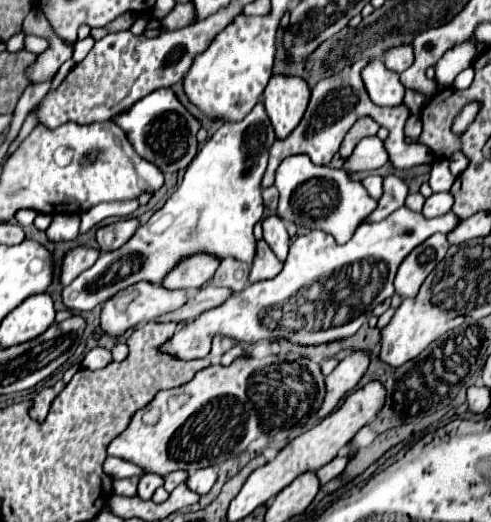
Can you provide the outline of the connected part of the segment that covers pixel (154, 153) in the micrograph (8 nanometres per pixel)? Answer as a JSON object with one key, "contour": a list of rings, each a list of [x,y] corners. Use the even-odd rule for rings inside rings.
{"contour":[[[159,88],[149,96],[137,100],[129,110],[111,118],[129,138],[135,152],[155,164],[161,172],[177,172],[189,166],[197,154],[197,130],[201,124],[183,108],[171,88]]]}

